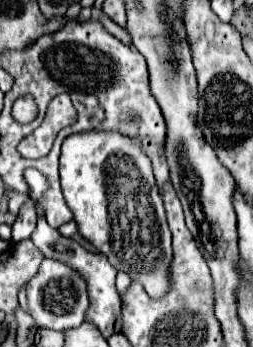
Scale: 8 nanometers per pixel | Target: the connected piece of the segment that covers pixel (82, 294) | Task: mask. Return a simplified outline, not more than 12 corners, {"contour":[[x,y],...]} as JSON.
{"contour":[[45,258],[27,284],[37,326],[77,328],[89,308],[85,278]]}

